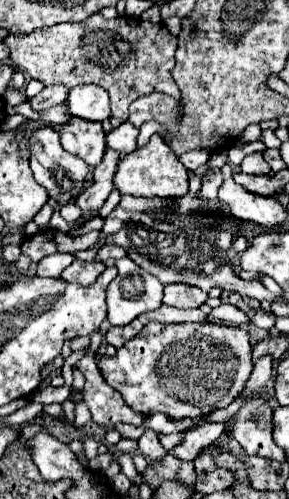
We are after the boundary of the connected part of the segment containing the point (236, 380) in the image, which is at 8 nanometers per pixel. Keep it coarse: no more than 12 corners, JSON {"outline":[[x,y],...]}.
{"outline":[[146,324],[104,380],[144,416],[226,408],[252,372],[250,334]]}

